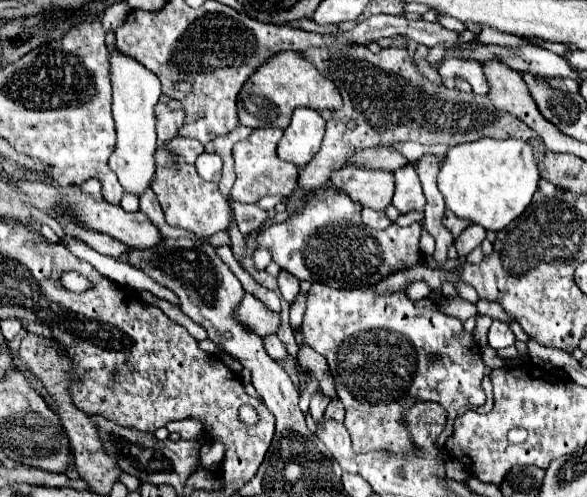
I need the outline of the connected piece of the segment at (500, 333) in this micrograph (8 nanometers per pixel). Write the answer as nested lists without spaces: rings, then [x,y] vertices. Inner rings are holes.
[[[494,320],[492,326],[490,326],[490,332],[488,332],[488,342],[494,350],[500,350],[500,348],[508,348],[508,346],[514,346],[514,334],[510,330],[510,326],[506,322],[500,322],[500,320]]]

